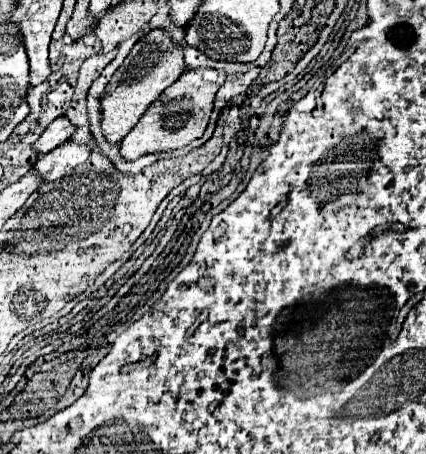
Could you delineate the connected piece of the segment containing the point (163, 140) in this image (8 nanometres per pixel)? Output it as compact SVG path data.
M196 68L186 70L154 104L144 112L142 120L128 132L128 136L120 142L120 154L126 162L132 162L144 154L156 154L156 152L170 152L176 148L182 148L190 144L192 140L200 138L206 130L214 94L222 86L226 74L222 70L212 68Z

